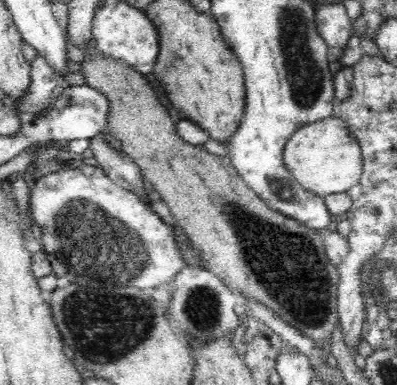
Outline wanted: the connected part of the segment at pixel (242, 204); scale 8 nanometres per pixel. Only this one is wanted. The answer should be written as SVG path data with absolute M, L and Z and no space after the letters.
M94 38L83 50L86 60L80 66L84 81L87 86L106 96L110 105L105 131L122 143L123 151L138 164L142 174L168 205L175 221L174 226L180 226L188 235L204 268L220 277L232 292L240 294L247 302L261 304L267 310L272 310L277 318L322 348L323 342L332 339L339 318L336 298L339 295L340 278L339 270L327 257L325 244L322 243L323 236L299 220L271 210L247 186L245 179L230 162L228 154L219 156L206 151L203 145L193 146L182 141L177 132L177 124L174 124L144 75L126 67L120 60L102 57L96 50Z

